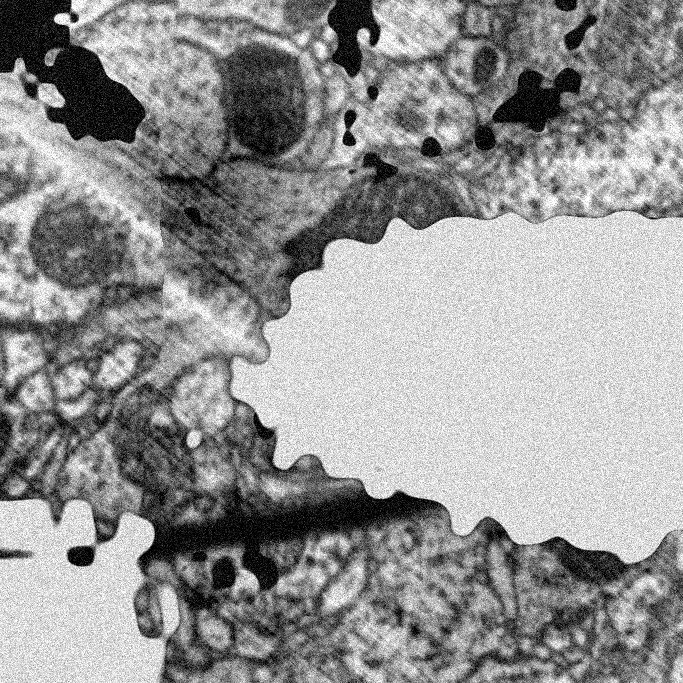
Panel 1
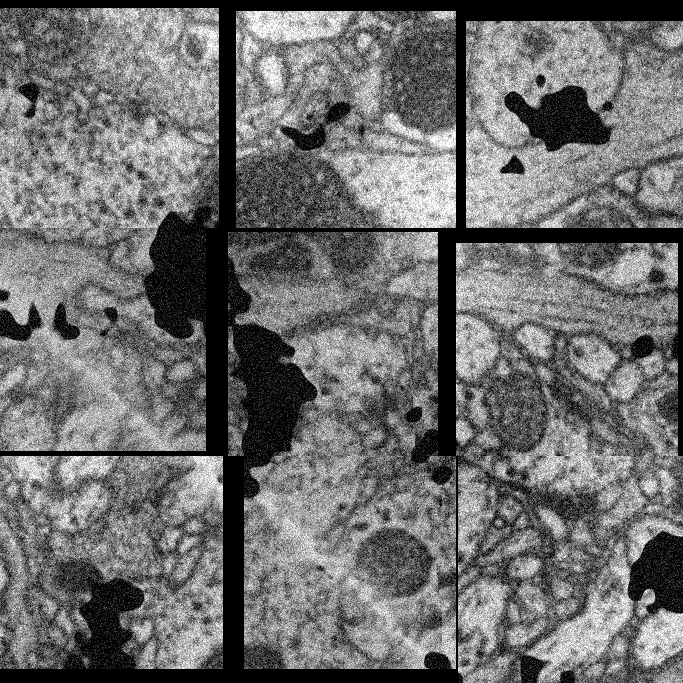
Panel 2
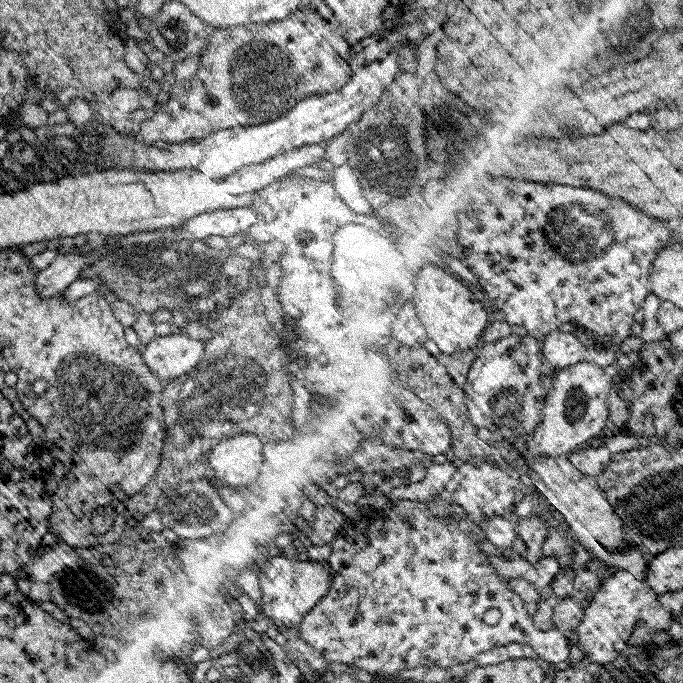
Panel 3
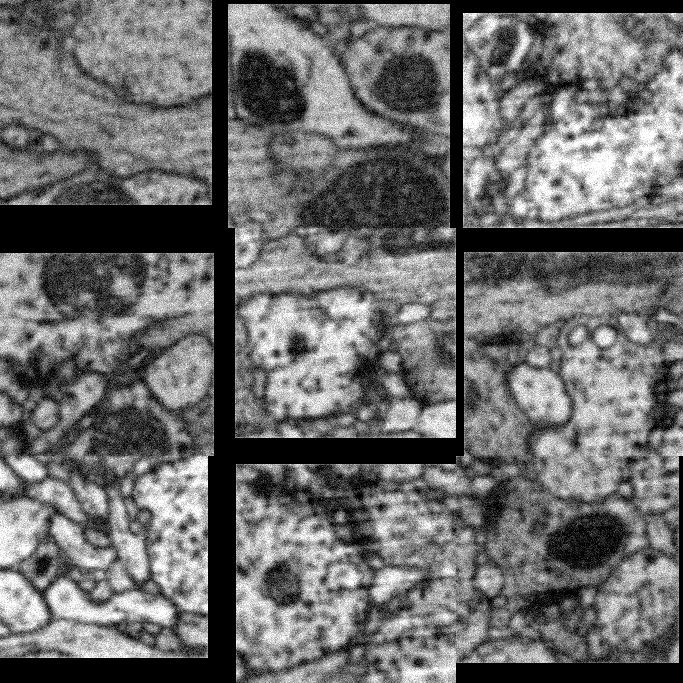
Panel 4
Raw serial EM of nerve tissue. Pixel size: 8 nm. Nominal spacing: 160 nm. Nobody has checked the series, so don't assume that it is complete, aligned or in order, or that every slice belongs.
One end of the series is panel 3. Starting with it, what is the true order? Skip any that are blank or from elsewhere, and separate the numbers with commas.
3, 4, 1, 2

